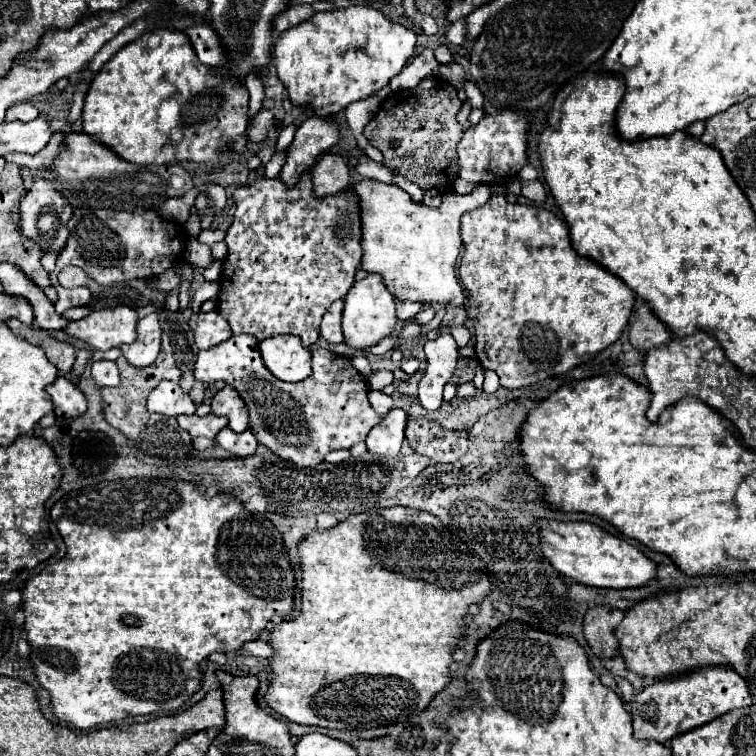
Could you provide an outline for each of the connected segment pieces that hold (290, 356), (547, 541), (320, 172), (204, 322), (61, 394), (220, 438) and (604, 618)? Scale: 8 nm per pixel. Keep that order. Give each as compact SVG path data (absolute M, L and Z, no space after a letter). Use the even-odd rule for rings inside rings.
M293 335L269 337L259 343L259 351L261 351L263 365L281 381L297 383L297 381L303 381L307 375L311 375L311 351L301 345L299 337L293 337Z
M539 519L545 527L539 531L543 555L557 567L557 571L581 585L605 587L605 589L631 589L643 587L657 577L657 565L647 559L631 543L601 531L593 523L585 521L547 521Z
M323 155L313 167L313 193L317 197L339 193L349 185L349 167L339 155Z
M217 311L199 313L199 315L189 319L189 325L195 333L195 343L199 349L215 347L231 337L229 323Z
M59 375L51 385L47 385L45 391L53 401L53 413L57 417L79 417L87 409L87 399L81 389L63 375Z
M225 427L217 437L215 437L215 443L221 445L225 451L229 451L231 455L237 455L237 457L245 457L245 455L251 455L255 453L257 449L257 439L251 431L245 431L245 433L233 433L229 427Z
M601 605L599 609L589 609L583 619L583 633L593 649L593 653L601 659L611 659L619 653L619 643L615 637L615 629L623 619L623 611Z

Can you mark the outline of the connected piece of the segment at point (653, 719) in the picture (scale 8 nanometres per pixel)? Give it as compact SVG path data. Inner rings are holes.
M701 667L697 671L679 675L669 681L655 681L651 687L645 687L641 693L635 695L635 703L631 705L631 717L633 717L633 735L635 739L651 739L657 743L667 743L669 739L687 733L695 727L701 727L721 715L725 715L731 709L747 707L753 703L753 697L749 695L747 683L731 669L731 667Z

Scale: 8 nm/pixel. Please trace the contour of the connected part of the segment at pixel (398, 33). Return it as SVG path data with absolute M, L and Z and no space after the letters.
M351 5L347 9L335 9L327 13L315 13L309 21L303 21L281 33L273 47L277 77L285 85L291 103L311 107L315 115L327 117L343 111L349 103L367 99L381 91L389 81L405 67L415 53L417 35L403 25L393 23L379 9L369 5Z

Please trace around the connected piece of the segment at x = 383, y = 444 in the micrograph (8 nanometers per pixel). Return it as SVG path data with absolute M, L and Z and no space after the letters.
M393 407L387 415L381 417L381 421L369 431L367 435L367 449L375 455L387 455L395 457L399 455L401 443L405 439L405 423L407 413L399 407Z

